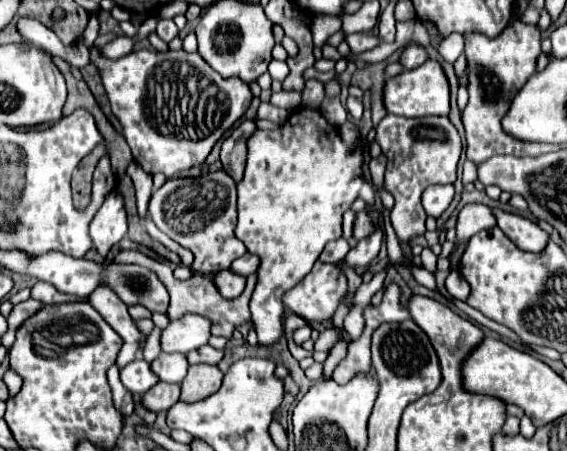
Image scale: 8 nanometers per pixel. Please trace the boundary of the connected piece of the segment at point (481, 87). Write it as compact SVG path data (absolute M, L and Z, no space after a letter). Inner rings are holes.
M514 20L498 38L488 38L480 32L464 34L464 54L470 66L470 100L462 110L462 122L466 128L468 140L468 160L482 164L482 154L514 154L514 156L530 156L536 152L536 146L520 142L508 136L500 122L506 110L512 104L516 92L526 84L526 80L536 72L536 58L540 56L540 30L538 26L528 26L520 20Z

